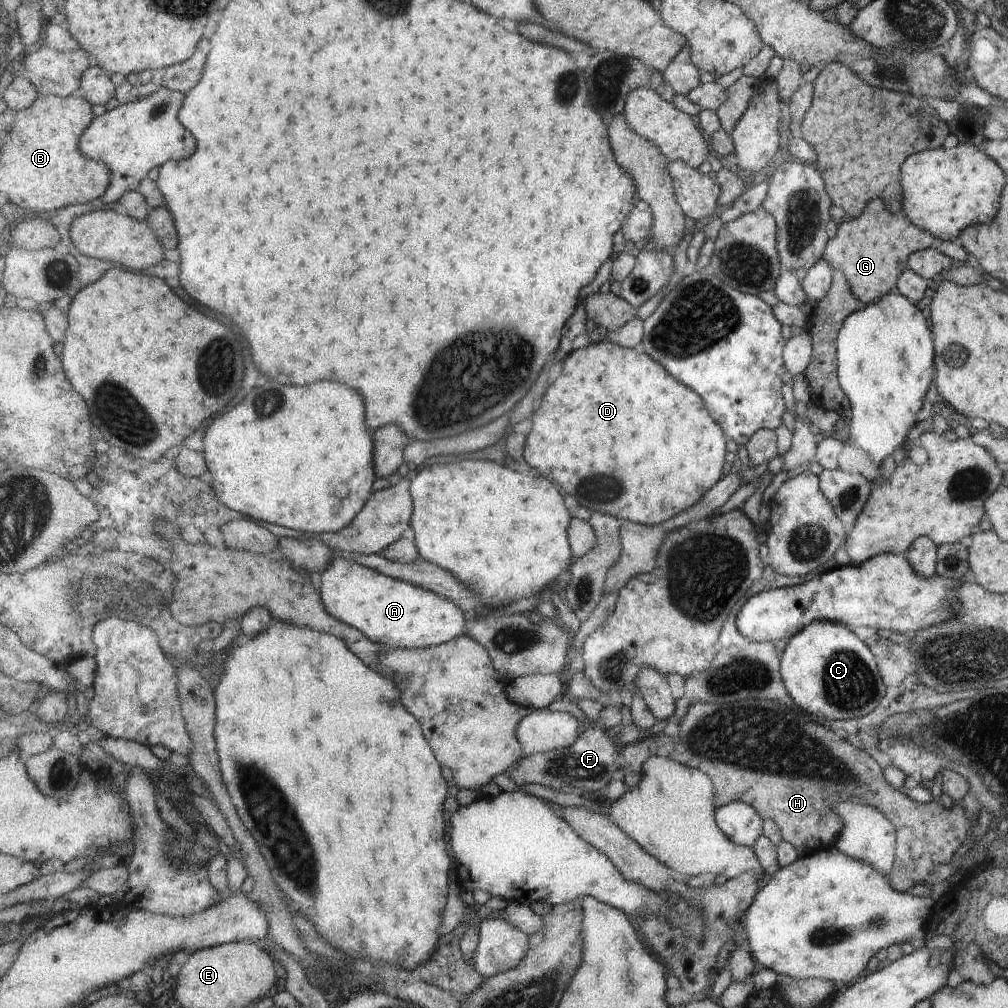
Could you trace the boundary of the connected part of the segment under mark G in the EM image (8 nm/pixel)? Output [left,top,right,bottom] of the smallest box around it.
[821,198,935,306]

